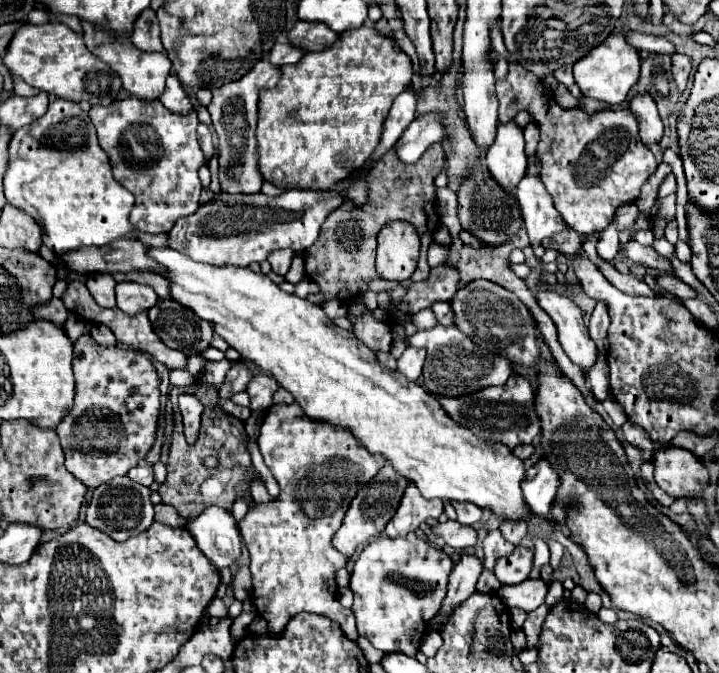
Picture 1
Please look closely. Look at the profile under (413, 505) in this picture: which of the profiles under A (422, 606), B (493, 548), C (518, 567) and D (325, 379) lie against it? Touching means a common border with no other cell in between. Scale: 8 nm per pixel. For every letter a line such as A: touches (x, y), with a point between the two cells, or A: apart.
A: touches (398, 535)
B: apart
C: apart
D: touches (423, 495)

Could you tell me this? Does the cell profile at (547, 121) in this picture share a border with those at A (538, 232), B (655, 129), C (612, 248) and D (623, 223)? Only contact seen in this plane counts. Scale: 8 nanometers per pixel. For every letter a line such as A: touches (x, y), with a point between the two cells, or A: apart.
A: touches (548, 191)
B: touches (638, 128)
C: touches (606, 227)
D: touches (622, 205)

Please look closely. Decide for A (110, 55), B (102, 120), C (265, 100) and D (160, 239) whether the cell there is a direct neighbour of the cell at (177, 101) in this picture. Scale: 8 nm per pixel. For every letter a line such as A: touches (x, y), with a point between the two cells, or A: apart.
A: touches (164, 86)
B: touches (173, 111)
C: apart
D: apart

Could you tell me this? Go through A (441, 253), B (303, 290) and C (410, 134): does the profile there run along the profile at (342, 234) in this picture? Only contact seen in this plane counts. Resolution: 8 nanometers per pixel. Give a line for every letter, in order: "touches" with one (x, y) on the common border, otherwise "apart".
A: touches (428, 248)
B: touches (313, 282)
C: touches (415, 161)

